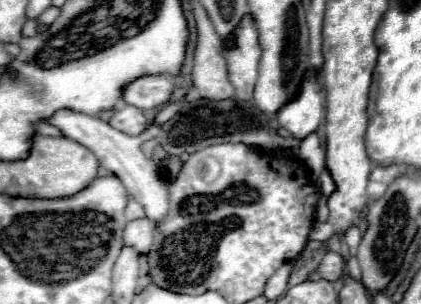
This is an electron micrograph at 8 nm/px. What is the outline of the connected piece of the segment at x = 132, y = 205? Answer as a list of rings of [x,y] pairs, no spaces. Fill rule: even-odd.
[[[129,199],[129,205],[127,205],[127,209],[125,209],[125,215],[127,215],[129,221],[135,221],[135,219],[145,217],[145,211],[143,211],[143,207],[141,207],[135,199]]]

